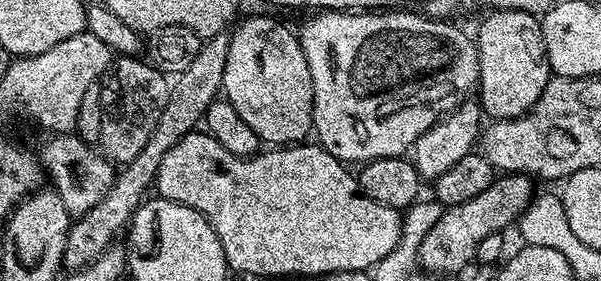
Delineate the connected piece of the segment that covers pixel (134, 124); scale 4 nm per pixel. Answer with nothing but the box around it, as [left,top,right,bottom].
[97,57,170,165]

